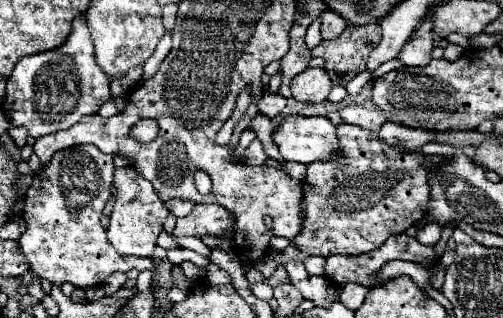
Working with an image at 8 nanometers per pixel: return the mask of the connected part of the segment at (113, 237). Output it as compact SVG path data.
M133 166L117 168L115 170L115 204L111 212L111 224L107 228L109 242L115 246L119 254L133 254L133 256L153 256L157 236L163 232L163 222L169 214L167 206L157 198L153 184L141 178Z

